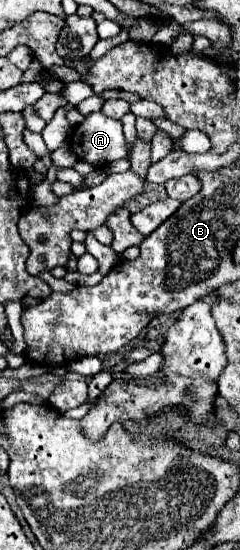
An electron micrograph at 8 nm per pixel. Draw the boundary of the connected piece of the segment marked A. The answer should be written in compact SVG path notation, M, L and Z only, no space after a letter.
M101 112L89 114L71 132L71 150L79 160L103 168L105 164L127 158L127 146L121 122L107 118Z

